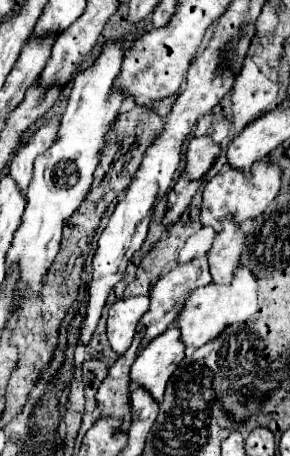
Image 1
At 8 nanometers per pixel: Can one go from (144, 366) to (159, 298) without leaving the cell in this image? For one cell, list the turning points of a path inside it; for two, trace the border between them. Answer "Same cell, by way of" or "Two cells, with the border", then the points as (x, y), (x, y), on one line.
Two cells, with the border (142, 348), (146, 347), (154, 338), (160, 336), (162, 332), (165, 332), (171, 325), (173, 325), (173, 323), (175, 323)

